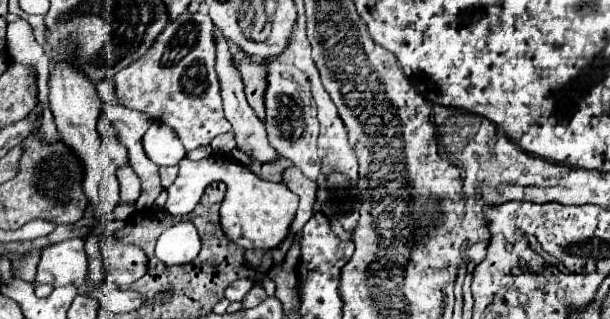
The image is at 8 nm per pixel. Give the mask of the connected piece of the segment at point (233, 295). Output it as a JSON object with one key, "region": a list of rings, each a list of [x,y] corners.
{"region":[[[246,277],[236,279],[226,287],[226,299],[228,301],[242,301],[244,295],[250,291],[250,287],[252,287],[250,279],[246,279]]]}

